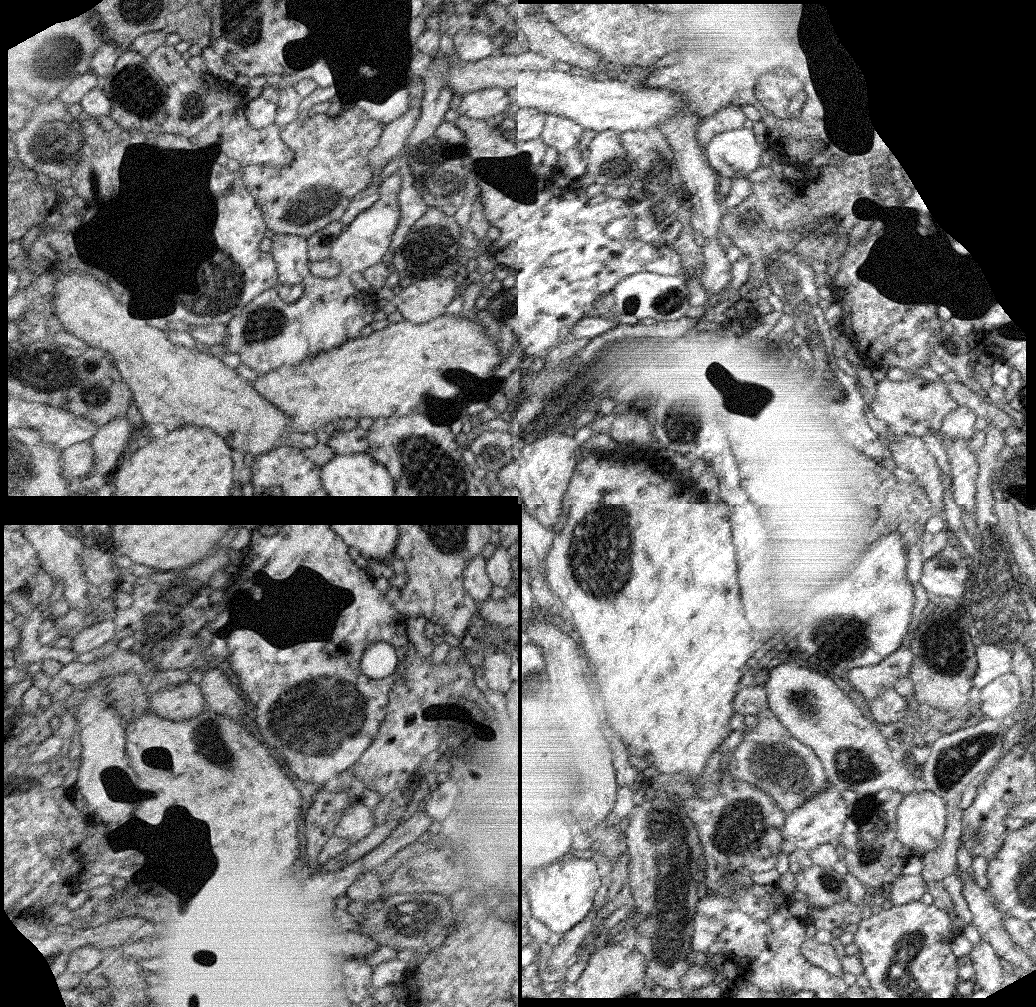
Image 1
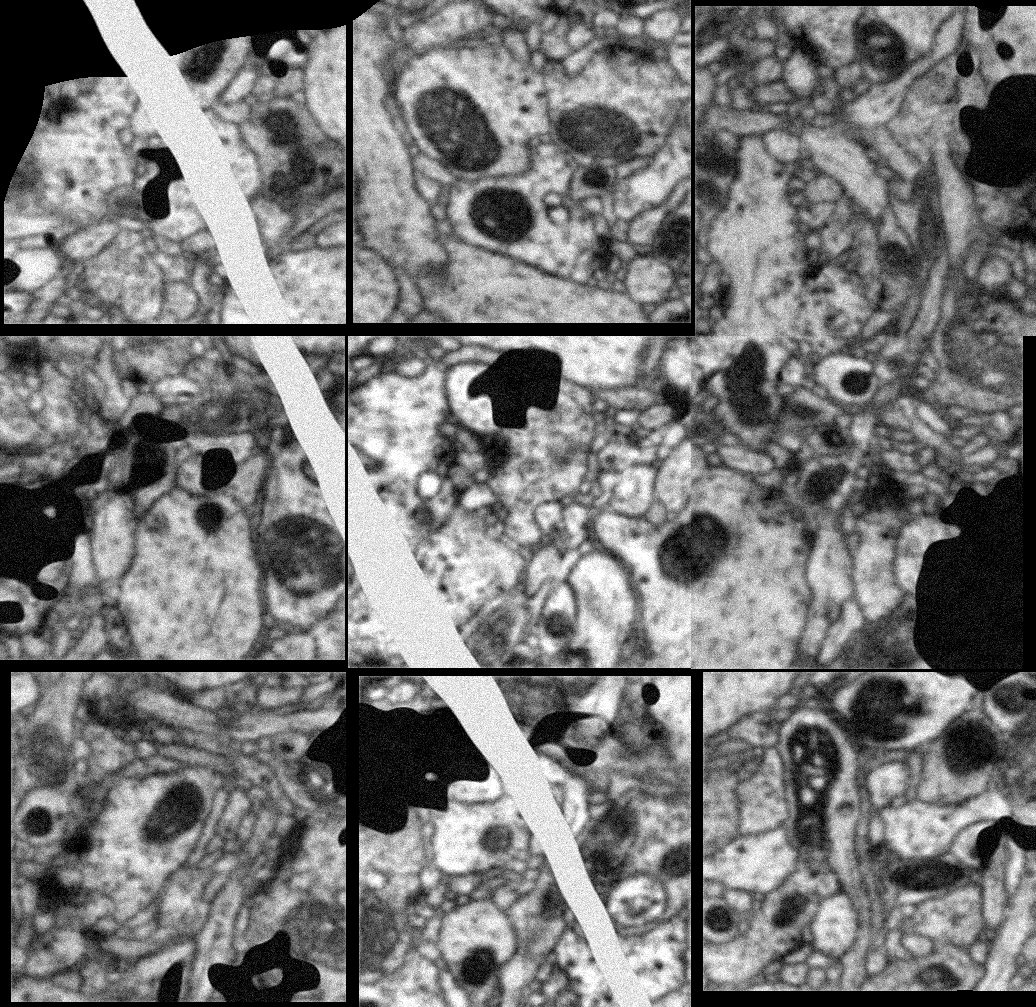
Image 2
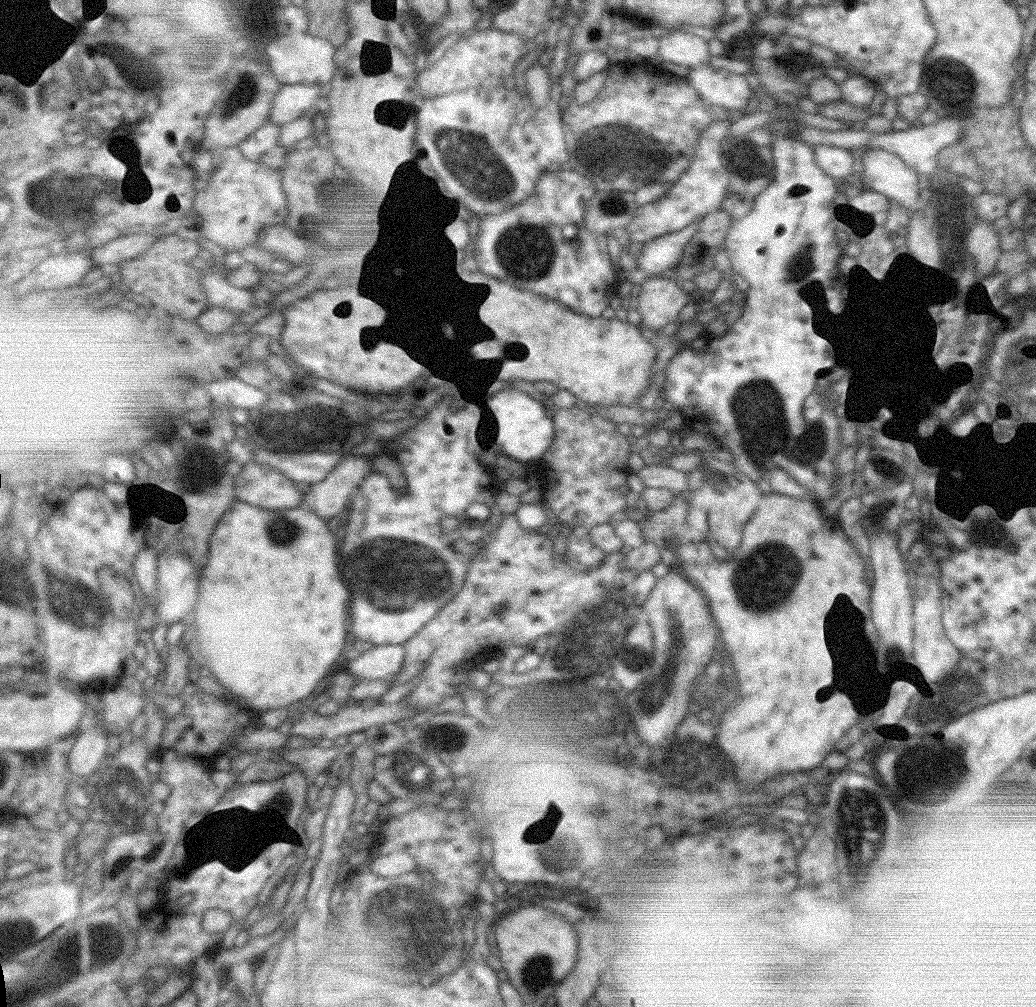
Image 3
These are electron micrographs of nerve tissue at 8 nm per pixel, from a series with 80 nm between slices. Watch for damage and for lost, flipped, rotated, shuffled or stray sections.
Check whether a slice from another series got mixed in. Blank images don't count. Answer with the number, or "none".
none

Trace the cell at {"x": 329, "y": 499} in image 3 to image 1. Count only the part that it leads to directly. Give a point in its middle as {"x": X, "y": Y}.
{"x": 222, "y": 695}

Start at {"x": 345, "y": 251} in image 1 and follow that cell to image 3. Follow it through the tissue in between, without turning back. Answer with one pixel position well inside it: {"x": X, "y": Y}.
{"x": 706, "y": 185}

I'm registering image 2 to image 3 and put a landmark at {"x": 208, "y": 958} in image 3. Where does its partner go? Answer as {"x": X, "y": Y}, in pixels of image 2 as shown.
{"x": 96, "y": 943}

